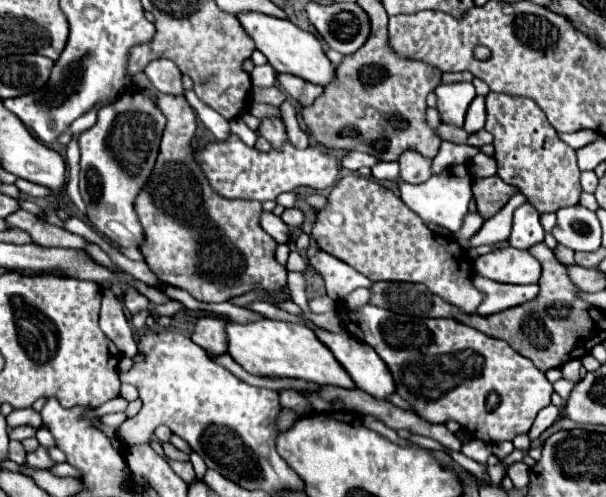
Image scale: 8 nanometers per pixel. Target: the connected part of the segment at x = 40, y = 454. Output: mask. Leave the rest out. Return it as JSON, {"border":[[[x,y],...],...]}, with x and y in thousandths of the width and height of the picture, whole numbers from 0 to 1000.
{"border":[[[59,903],[59,907],[53,907],[53,911],[43,911],[43,932],[53,936],[53,940],[63,940],[63,944],[69,944],[69,940],[79,944],[79,940],[89,936],[89,932],[83,928],[76,903]]]}

